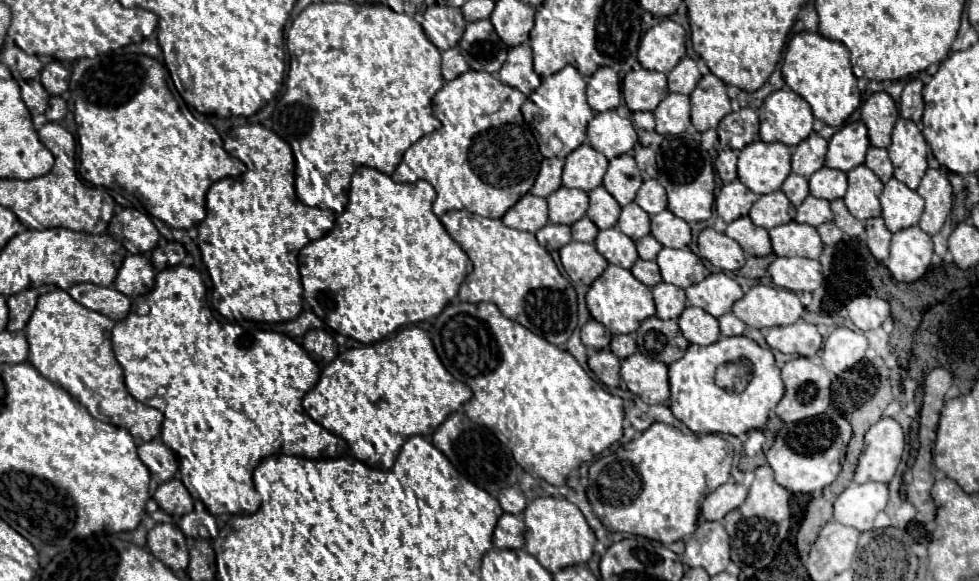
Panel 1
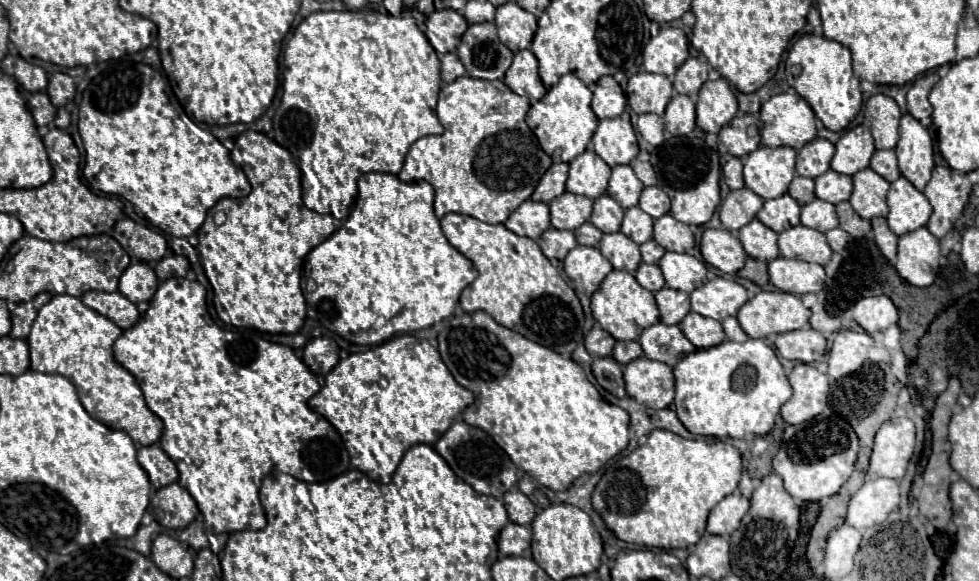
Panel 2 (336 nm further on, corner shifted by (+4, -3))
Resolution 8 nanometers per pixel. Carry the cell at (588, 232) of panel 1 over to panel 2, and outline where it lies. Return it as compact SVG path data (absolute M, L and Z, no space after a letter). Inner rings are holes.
M590 222L582 224L580 228L576 228L574 234L576 234L578 244L582 244L582 246L598 246L598 242L602 238L602 232L594 224L590 224Z

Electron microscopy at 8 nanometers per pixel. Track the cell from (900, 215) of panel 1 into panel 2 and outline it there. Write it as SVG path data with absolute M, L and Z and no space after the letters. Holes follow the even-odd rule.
M904 176L892 182L888 192L888 206L888 226L898 236L922 228L932 214L932 206L926 196L916 190Z

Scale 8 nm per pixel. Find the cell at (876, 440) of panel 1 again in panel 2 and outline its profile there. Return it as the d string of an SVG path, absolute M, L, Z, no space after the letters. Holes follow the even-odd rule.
M892 418L876 432L868 478L896 478L906 474L914 452L916 426L910 418Z

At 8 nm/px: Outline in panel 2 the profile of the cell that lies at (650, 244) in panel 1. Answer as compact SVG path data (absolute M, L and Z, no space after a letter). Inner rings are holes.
M648 240L644 244L640 244L640 252L642 252L642 260L646 264L658 264L658 260L664 256L664 248L660 244L656 244L654 240Z

